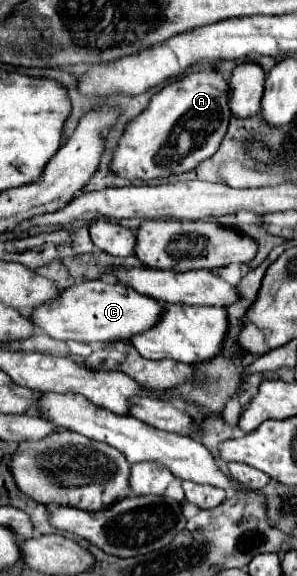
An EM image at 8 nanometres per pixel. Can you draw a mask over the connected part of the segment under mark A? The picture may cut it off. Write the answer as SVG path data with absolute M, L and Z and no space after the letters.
M218 71L190 73L156 91L148 107L132 119L114 153L112 171L126 179L158 179L180 175L212 157L232 117L228 107L228 81Z

